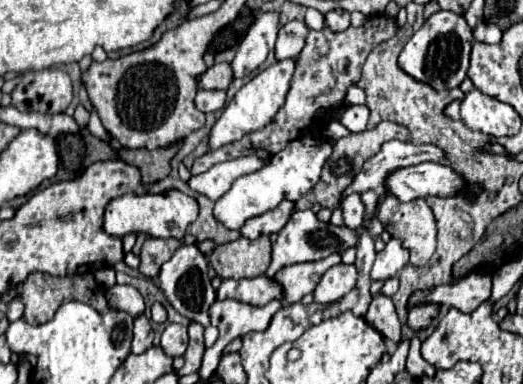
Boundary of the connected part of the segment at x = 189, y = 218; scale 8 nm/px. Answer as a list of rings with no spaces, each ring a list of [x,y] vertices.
[[[171,190],[165,194],[145,194],[145,196],[135,196],[135,194],[125,194],[109,202],[105,208],[105,232],[111,236],[123,238],[129,232],[147,232],[155,238],[177,238],[183,240],[185,228],[197,218],[197,202],[195,198]]]

